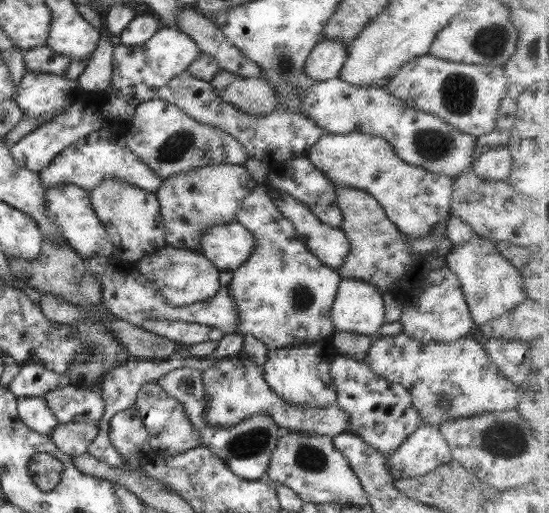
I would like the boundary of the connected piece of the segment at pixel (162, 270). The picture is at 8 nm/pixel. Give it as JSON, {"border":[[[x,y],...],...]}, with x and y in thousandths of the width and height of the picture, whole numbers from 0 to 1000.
{"border":[[[302,478],[282,495],[248,509],[244,519],[257,536],[279,552],[297,581],[317,598],[375,587],[388,581],[403,561],[399,552],[401,526],[359,487],[315,483]]]}

